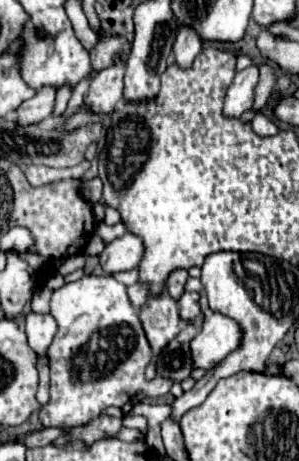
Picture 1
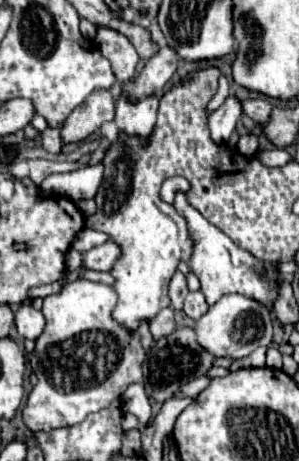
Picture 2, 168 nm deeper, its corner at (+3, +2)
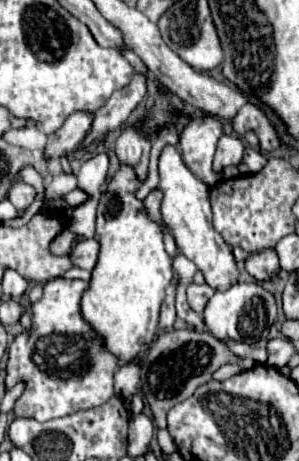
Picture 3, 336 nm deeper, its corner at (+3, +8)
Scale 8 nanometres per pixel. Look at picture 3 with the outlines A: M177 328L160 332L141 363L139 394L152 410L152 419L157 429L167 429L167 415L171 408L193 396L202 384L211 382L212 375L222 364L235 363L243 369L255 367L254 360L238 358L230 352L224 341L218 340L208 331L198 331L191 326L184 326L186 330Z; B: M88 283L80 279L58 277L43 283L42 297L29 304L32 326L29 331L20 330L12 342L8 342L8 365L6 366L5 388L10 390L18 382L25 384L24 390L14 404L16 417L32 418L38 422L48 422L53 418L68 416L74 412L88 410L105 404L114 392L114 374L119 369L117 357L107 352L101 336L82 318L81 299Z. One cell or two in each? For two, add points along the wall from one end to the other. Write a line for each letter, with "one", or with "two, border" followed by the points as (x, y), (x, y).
A: one
B: one

